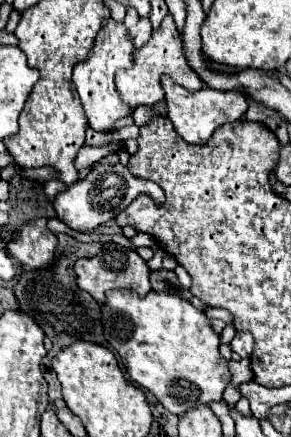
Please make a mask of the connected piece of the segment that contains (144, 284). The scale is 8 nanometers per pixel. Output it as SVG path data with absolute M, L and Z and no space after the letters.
M104 244L96 256L80 258L74 264L74 272L76 272L76 282L78 282L80 290L88 292L96 302L104 302L104 294L114 288L130 288L130 290L136 290L140 296L146 296L152 290L150 288L150 270L148 270L146 262L138 256L136 250L120 248L118 244Z

